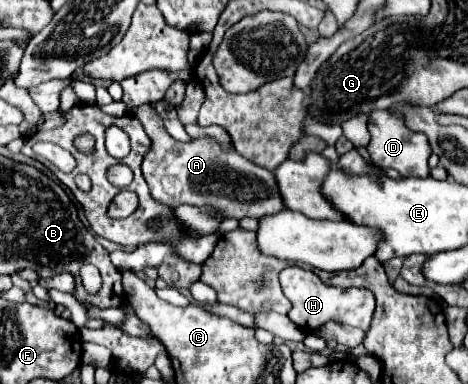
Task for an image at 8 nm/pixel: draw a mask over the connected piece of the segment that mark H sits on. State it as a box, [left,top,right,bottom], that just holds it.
[279,266,375,332]

